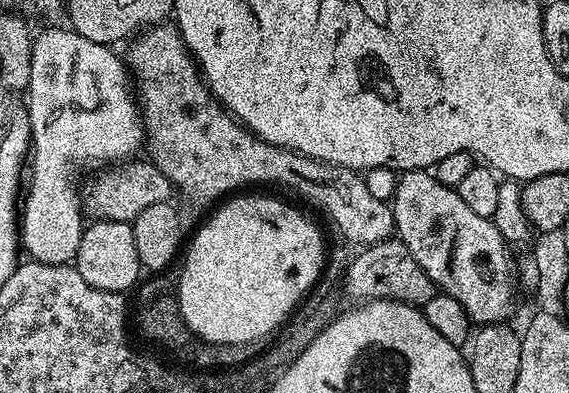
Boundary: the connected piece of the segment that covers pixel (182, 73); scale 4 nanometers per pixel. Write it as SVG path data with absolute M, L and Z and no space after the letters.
M163 22L163 23L161 23L161 24L156 24L156 25L154 25L154 27L153 27L153 28L148 28L148 29L146 29L146 31L145 31L145 32L143 32L143 33L141 33L141 34L139 34L139 35L137 35L137 36L135 36L135 37L133 37L133 40L132 40L132 43L131 43L131 44L130 44L130 45L129 45L129 47L130 47L130 46L131 46L131 48L130 48L130 49L128 49L128 50L127 50L127 52L124 52L124 63L125 63L125 65L126 65L126 67L127 67L127 69L128 69L128 72L129 72L129 75L130 75L130 76L131 76L131 77L132 77L132 88L133 88L133 91L134 91L134 92L135 92L135 93L136 93L136 103L137 103L137 105L138 105L138 107L139 107L139 109L140 109L140 115L141 115L141 118L142 118L142 131L143 131L143 133L144 133L144 152L145 152L145 155L146 155L146 156L147 156L147 157L148 157L148 160L149 160L149 163L152 163L152 164L155 164L155 165L156 165L156 167L158 167L158 169L160 169L160 170L161 170L161 172L162 172L162 173L163 173L163 174L164 174L164 178L168 178L168 179L169 179L169 180L170 180L170 183L171 183L171 185L173 185L173 187L174 187L174 188L175 188L175 189L177 189L177 191L178 191L178 188L179 188L179 190L180 190L180 191L182 191L182 192L183 192L183 194L184 194L184 195L186 195L186 196L187 196L187 198L188 198L188 199L190 199L190 200L214 200L214 199L216 199L216 198L217 198L217 196L222 196L222 195L223 195L223 196L222 196L222 197L225 197L225 196L226 196L226 195L227 195L227 194L230 194L230 193L233 193L233 192L234 192L234 191L235 191L235 190L238 190L238 189L234 189L234 190L233 190L233 188L238 188L238 187L240 187L240 186L241 186L241 184L242 184L242 183L246 183L246 184L274 184L274 183L276 183L276 182L277 182L277 180L279 180L279 182L280 182L280 183L282 183L282 184L283 184L283 186L284 186L284 187L286 187L286 188L291 188L291 190L292 190L292 191L294 191L294 192L299 192L299 194L300 194L300 195L302 195L302 196L303 196L303 198L304 198L304 199L306 199L306 200L311 200L311 202L312 202L312 203L314 203L314 204L315 204L315 206L316 206L316 207L318 207L318 208L319 208L319 210L320 210L320 211L322 211L322 212L323 212L323 214L324 214L324 215L326 215L326 216L327 216L327 218L328 218L328 219L330 219L330 220L331 220L331 222L332 222L332 223L334 223L334 224L335 224L335 226L336 226L336 227L338 227L338 232L339 232L339 234L340 234L340 235L342 235L342 236L343 236L343 238L344 238L344 239L346 239L346 240L347 240L347 242L348 242L348 243L350 243L350 244L358 244L358 245L357 245L357 246L369 246L369 245L372 245L372 244L379 244L379 243L380 243L380 241L382 241L382 240L389 240L389 239L391 239L391 237L393 237L393 236L394 236L394 235L395 235L395 232L396 232L396 229L395 229L395 226L394 226L394 209L393 209L393 207L391 207L391 205L390 205L390 204L389 204L389 203L387 203L387 201L386 201L386 204L385 204L385 202L384 202L384 201L382 201L382 200L381 200L381 198L380 198L380 197L378 197L378 196L377 196L377 194L376 194L376 193L374 193L374 192L373 192L373 190L372 190L372 189L370 189L370 188L369 188L369 186L368 186L368 185L366 185L366 184L365 184L365 182L364 182L364 181L362 181L362 180L361 180L361 178L360 178L360 177L358 177L358 176L361 176L361 175L359 175L359 173L358 173L358 172L357 172L357 171L355 171L355 169L352 169L352 168L342 168L342 167L341 167L341 166L340 166L340 165L338 165L338 164L325 164L325 163L324 163L324 161L322 161L322 160L317 160L317 159L316 159L316 158L312 158L312 157L311 157L311 156L305 156L305 155L304 155L304 154L300 154L300 153L299 153L299 152L293 152L293 151L292 151L292 150L288 150L288 149L287 149L287 148L277 148L277 146L275 146L275 144L269 144L269 143L268 143L268 142L264 142L264 141L263 141L263 140L262 140L262 139L261 139L261 138L259 138L259 137L258 137L258 136L257 136L257 134L255 134L255 132L249 132L249 131L248 131L248 129L246 129L246 127L244 127L244 125L242 125L242 124L241 124L241 122L240 122L240 121L238 121L238 120L236 120L236 119L234 119L234 117L233 117L233 116L231 116L231 115L230 115L230 113L229 113L229 112L227 112L227 111L226 111L226 109L225 109L225 108L223 108L223 107L222 107L222 105L221 105L221 104L219 104L219 103L218 103L218 101L217 101L217 100L215 100L215 99L214 99L214 95L212 95L212 93L211 93L211 92L210 92L210 87L209 87L209 86L207 86L207 84L206 84L206 82L205 82L205 80L203 80L203 78L202 78L202 74L201 74L201 71L200 71L200 69L199 69L199 66L198 66L198 63L196 63L196 61L195 61L195 60L194 60L194 55L193 55L193 54L192 54L192 53L190 53L190 52L189 52L189 50L187 50L187 49L186 49L186 44L185 44L185 43L184 43L184 41L183 41L183 40L182 40L182 35L181 35L181 34L179 34L179 33L178 33L178 30L177 30L177 27L175 27L175 25L174 25L174 24L173 24L173 23L170 23L170 22Z

